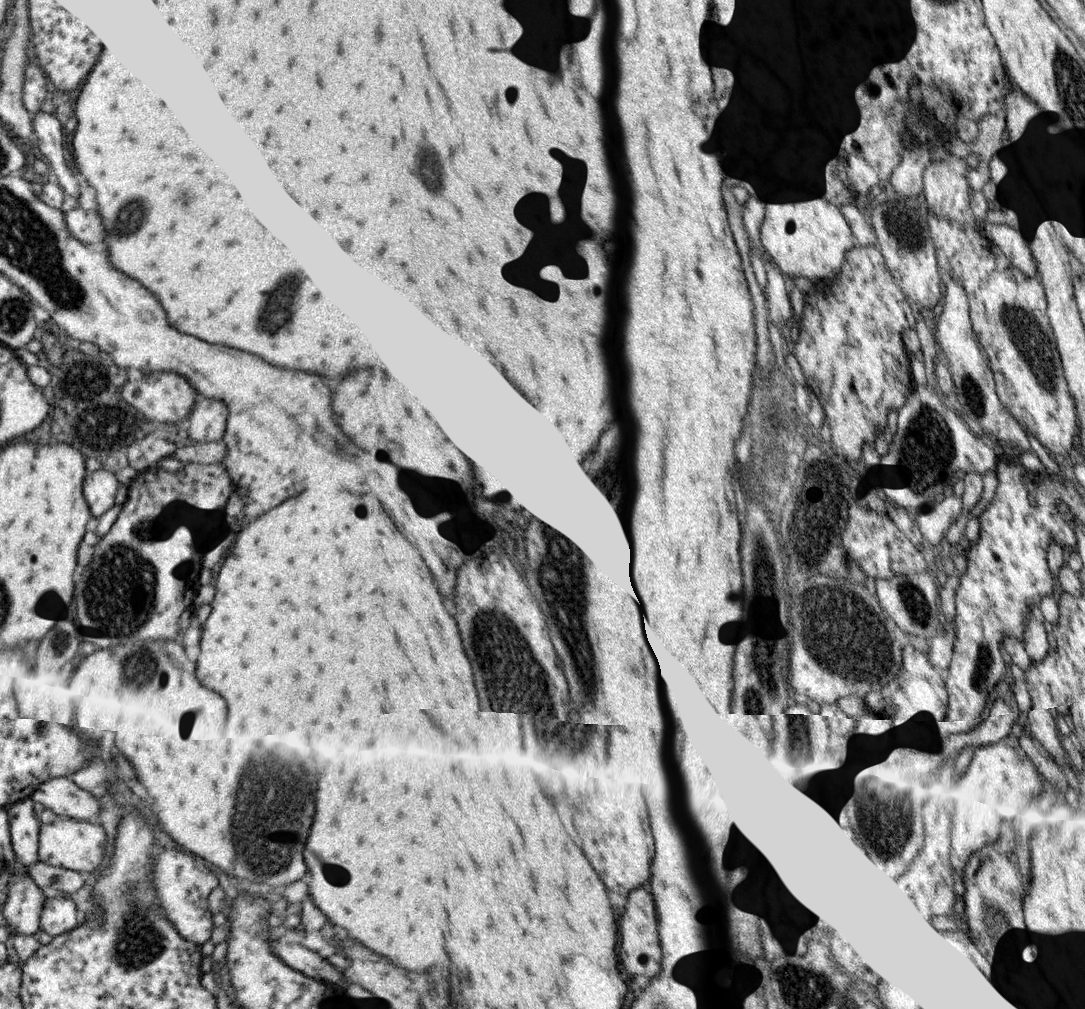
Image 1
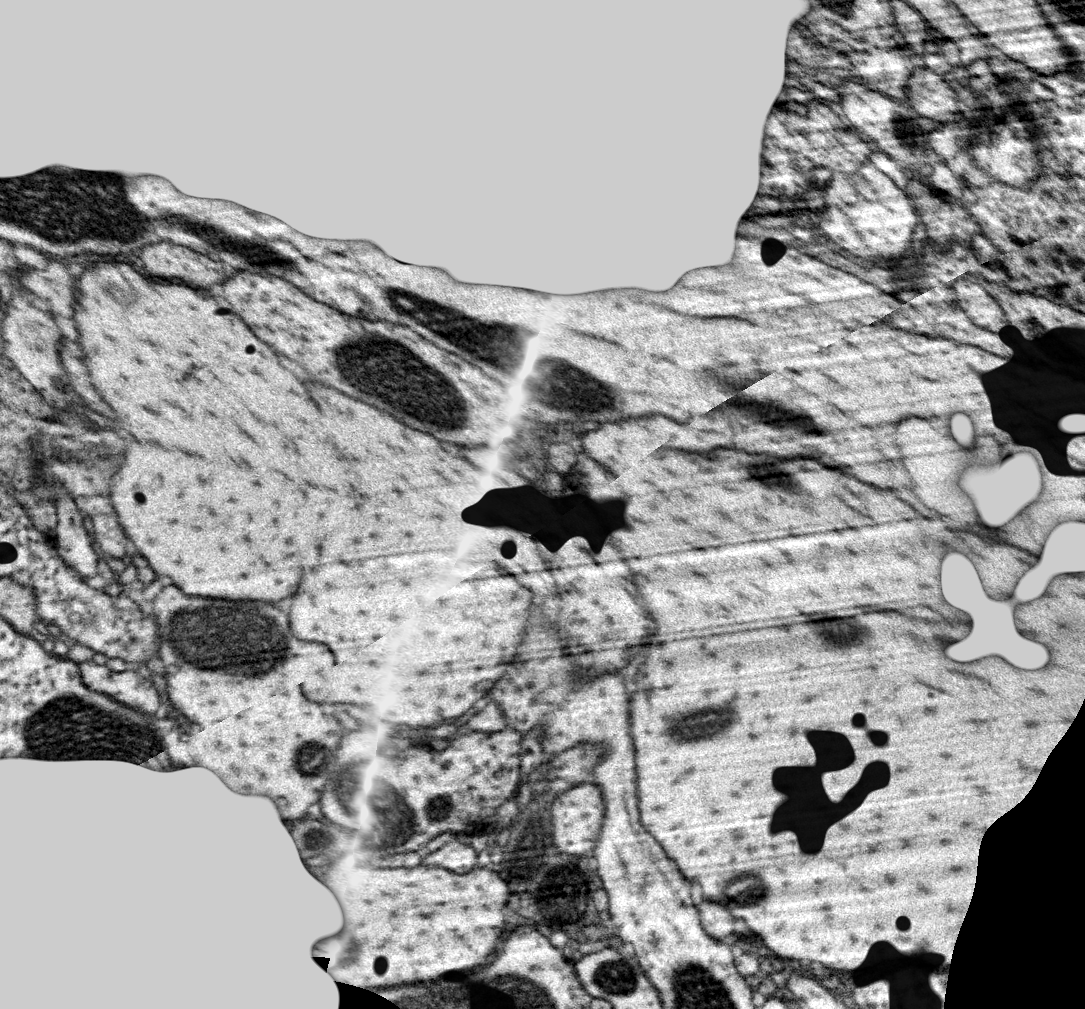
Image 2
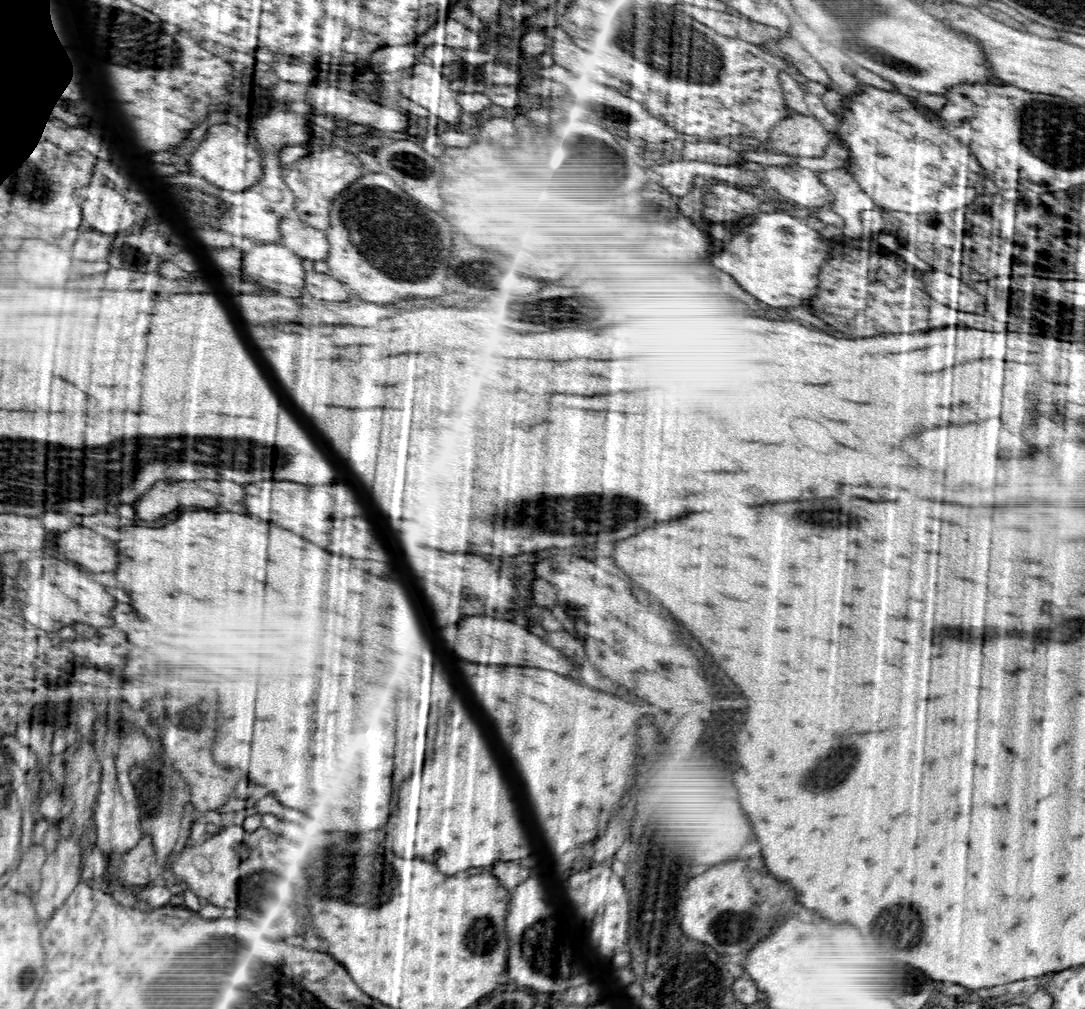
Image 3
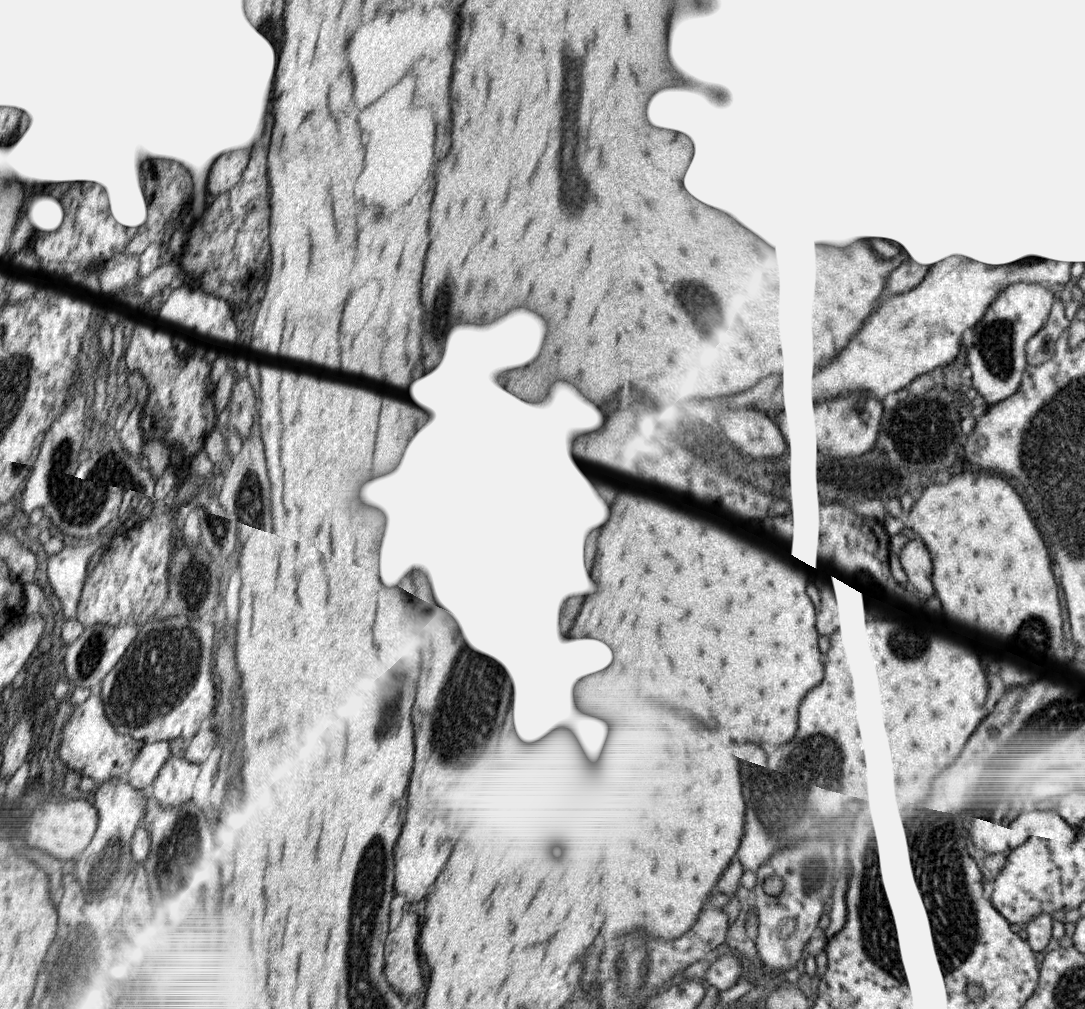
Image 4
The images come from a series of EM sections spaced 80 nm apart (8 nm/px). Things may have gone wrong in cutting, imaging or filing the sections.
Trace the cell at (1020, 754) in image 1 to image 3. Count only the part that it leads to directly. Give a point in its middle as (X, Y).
(225, 157)

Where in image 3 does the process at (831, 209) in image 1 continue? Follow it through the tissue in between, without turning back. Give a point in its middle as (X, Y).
(775, 258)

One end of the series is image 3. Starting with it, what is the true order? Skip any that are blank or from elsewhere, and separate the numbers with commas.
3, 4, 2, 1

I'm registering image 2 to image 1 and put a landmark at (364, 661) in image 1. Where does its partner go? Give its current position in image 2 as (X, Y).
(394, 523)

